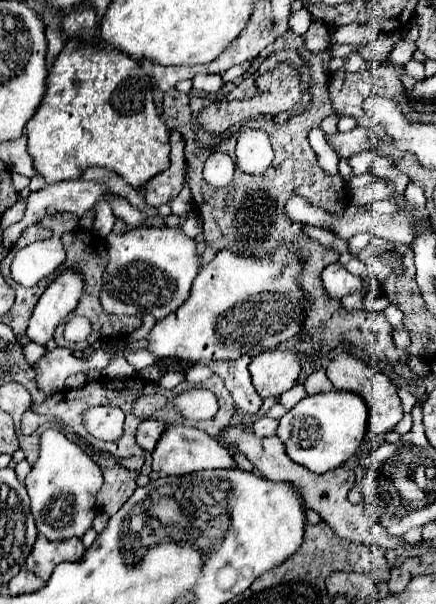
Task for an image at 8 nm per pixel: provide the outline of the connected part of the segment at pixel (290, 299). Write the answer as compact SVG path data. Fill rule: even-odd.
M279 249L277 255L273 255L271 259L255 259L255 257L241 257L241 255L235 255L231 251L219 251L215 255L213 261L209 261L197 275L197 279L193 281L193 287L191 287L191 293L189 293L189 299L177 309L173 311L173 315L167 315L165 319L157 319L153 329L149 331L147 335L147 351L153 353L155 357L177 357L177 359L183 359L183 361L191 361L191 363L201 363L201 361L219 361L219 359L237 359L241 355L255 355L255 353L261 353L261 351L269 351L273 349L275 345L283 343L283 341L289 341L293 337L297 337L301 333L301 325L303 325L303 319L305 319L305 297L303 297L303 291L299 289L297 285L297 275L301 273L301 263L299 263L299 257L291 251L291 249Z

